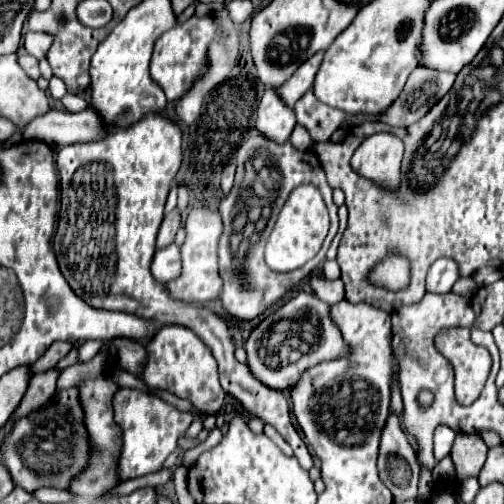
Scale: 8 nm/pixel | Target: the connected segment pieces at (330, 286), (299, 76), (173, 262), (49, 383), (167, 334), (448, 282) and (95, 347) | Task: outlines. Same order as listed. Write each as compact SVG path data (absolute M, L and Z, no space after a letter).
M318 277L312 281L312 291L320 301L326 301L328 305L334 305L336 301L344 299L344 285L340 279L326 279L326 277Z
M322 51L316 53L316 55L312 55L308 61L304 61L304 63L296 69L296 73L294 73L284 85L278 87L278 93L280 93L280 97L284 99L286 105L292 107L292 105L312 87L314 77L316 77L316 73L318 73L318 67L320 67L320 63L322 63L322 57L324 57Z
M176 243L158 249L152 259L152 275L160 283L168 283L170 279L180 275L180 249Z
M50 369L44 373L34 373L28 385L28 391L24 395L24 401L20 403L20 407L16 409L16 413L12 415L12 419L16 417L24 417L30 411L38 409L40 405L44 405L44 401L50 401L50 397L56 393L56 381L60 377L60 369Z
M180 325L160 327L156 337L148 343L148 363L142 379L150 387L166 389L178 395L180 399L192 401L192 405L200 411L216 413L224 405L224 389L218 383L218 365L212 357L210 349L192 333Z
M438 259L426 277L426 289L432 293L448 293L458 281L460 269L454 259Z
M86 341L86 343L80 347L80 357L78 357L78 361L90 361L90 359L94 359L94 357L102 351L104 345L106 345L104 341Z

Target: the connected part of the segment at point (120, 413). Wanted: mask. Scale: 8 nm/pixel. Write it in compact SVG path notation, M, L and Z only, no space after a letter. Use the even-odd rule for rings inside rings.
M118 389L112 397L114 421L122 431L122 451L116 461L118 481L136 479L148 473L156 473L166 457L176 449L180 435L186 433L194 417L186 411L178 411L174 405L162 401L156 395L148 395L136 389Z

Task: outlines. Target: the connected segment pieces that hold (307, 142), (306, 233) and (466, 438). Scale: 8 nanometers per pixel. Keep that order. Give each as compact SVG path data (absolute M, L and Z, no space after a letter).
M296 125L296 127L294 127L294 131L292 131L292 135L290 135L290 143L292 143L296 149L300 149L300 151L310 149L310 147L314 145L308 129L302 127L302 125Z
M302 185L300 189L294 189L292 197L288 197L288 205L282 207L278 221L268 237L266 251L264 251L264 259L268 267L274 271L294 271L302 267L306 261L310 261L318 253L328 233L328 225L330 225L328 209L318 189L312 189L312 185Z
M458 433L450 453L456 468L456 478L462 481L466 477L477 477L486 461L486 453L488 447L480 437Z

